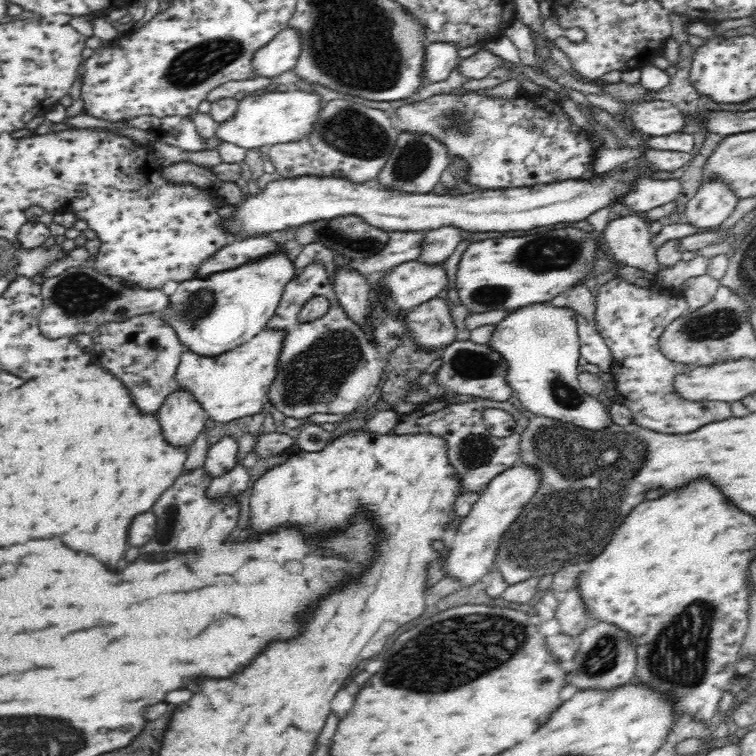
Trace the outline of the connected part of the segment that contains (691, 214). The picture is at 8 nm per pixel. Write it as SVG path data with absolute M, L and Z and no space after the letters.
M714 178L714 180L704 181L696 194L689 200L685 206L685 215L688 224L696 228L714 228L720 226L736 208L739 198L729 189L730 186Z

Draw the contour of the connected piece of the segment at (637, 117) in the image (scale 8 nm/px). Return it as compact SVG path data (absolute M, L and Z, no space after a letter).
M653 100L628 106L632 131L644 137L684 132L686 115L670 101Z

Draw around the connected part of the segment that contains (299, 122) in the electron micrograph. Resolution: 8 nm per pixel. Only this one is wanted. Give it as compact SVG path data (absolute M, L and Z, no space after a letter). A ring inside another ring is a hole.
M292 87L285 92L271 91L247 96L238 101L236 114L230 120L218 123L215 138L247 149L265 149L270 145L294 142L306 136L315 127L322 104L324 102L319 94Z

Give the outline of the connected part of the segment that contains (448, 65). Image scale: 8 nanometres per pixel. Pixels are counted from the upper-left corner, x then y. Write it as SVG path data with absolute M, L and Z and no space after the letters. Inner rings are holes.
M453 42L426 43L423 84L427 85L446 80L460 60L460 49L460 46Z

